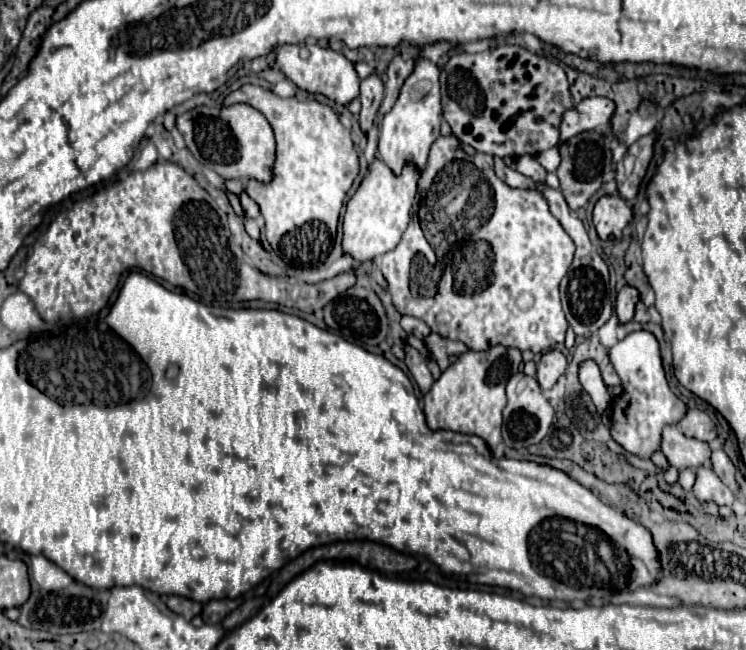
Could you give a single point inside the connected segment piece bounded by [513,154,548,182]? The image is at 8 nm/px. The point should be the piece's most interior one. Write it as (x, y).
(529, 166)

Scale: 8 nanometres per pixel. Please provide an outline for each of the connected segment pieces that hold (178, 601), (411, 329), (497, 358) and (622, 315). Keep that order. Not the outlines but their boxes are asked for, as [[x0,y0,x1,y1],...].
[[168,596,202,620],[400,316,430,340],[424,348,522,452],[616,286,638,324]]

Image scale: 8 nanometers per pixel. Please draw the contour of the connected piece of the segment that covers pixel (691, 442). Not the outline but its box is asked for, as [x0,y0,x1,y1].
[662,426,712,470]

